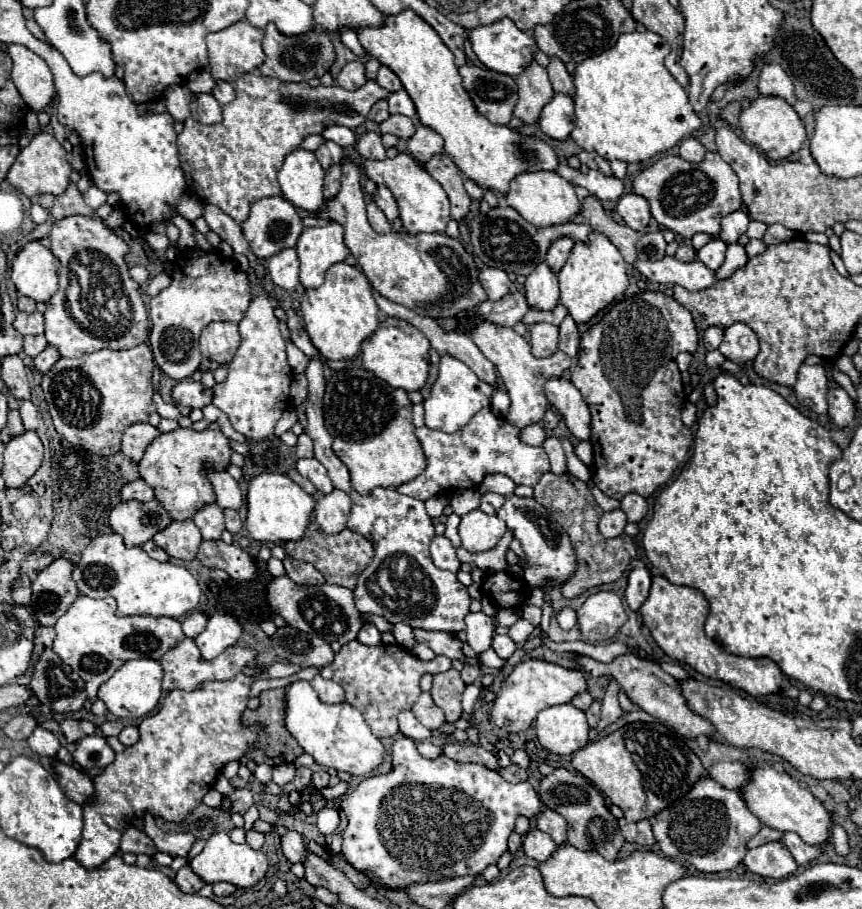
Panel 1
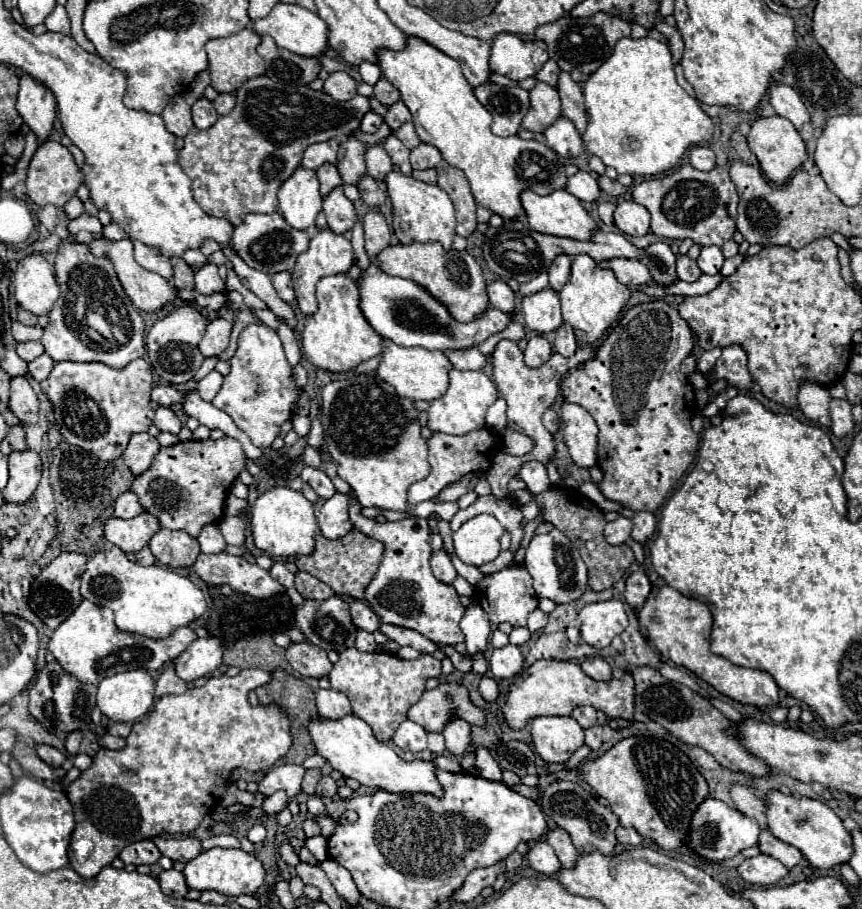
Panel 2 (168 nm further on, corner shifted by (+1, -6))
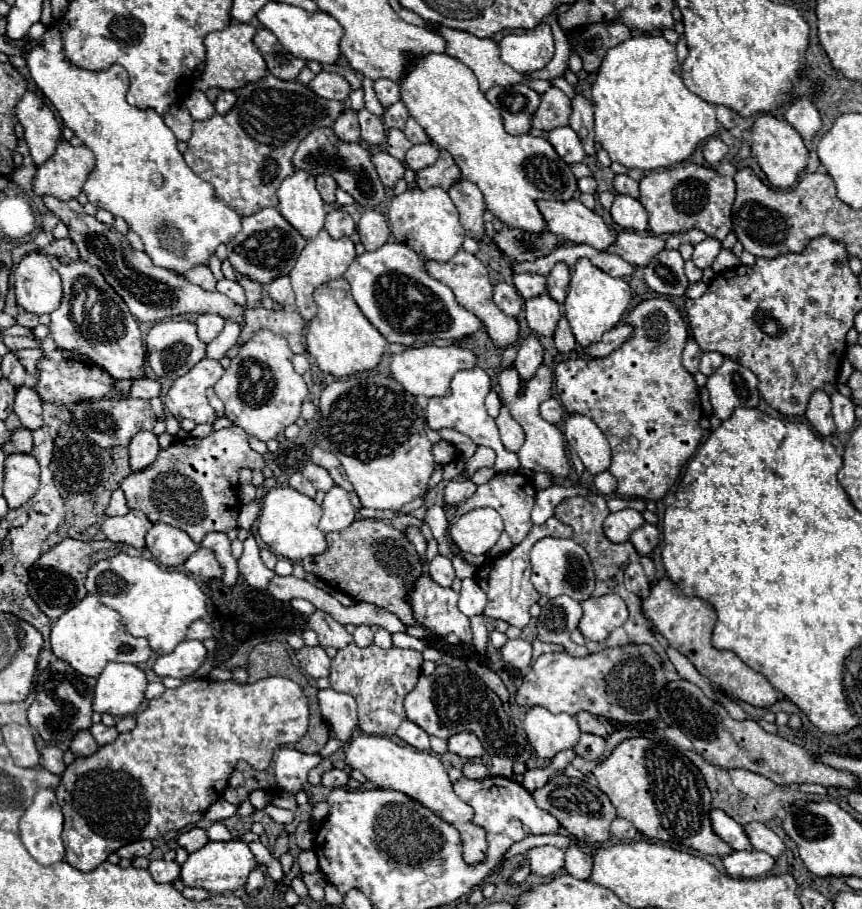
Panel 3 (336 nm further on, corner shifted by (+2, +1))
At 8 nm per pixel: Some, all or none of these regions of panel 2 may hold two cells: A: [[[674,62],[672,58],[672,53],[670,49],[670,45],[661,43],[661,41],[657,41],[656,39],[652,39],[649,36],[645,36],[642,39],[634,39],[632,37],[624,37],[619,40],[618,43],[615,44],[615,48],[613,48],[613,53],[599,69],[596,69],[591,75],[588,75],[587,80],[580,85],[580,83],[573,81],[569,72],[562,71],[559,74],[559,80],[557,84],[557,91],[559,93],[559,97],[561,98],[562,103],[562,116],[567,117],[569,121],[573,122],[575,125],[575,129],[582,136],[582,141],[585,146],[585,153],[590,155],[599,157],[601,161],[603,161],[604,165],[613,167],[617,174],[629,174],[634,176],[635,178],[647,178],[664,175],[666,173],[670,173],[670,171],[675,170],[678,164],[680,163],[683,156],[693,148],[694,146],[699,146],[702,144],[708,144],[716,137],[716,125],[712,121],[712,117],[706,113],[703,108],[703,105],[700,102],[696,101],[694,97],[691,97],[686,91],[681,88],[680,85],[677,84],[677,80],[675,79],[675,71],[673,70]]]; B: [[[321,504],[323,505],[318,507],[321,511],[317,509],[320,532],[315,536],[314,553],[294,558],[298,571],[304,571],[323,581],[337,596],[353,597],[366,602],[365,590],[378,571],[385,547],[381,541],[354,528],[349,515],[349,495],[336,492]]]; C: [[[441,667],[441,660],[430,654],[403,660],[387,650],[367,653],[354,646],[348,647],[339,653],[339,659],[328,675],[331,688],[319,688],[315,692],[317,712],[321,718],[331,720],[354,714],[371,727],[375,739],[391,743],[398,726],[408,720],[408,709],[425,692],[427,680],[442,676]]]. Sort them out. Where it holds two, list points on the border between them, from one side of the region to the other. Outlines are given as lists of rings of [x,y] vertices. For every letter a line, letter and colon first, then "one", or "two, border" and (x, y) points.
A: two, border (583, 85), (581, 90), (587, 123), (582, 136)
B: two, border (353, 528), (344, 535), (334, 539), (327, 538), (320, 531)
C: two, border (330, 688), (340, 690), (346, 696), (353, 713)

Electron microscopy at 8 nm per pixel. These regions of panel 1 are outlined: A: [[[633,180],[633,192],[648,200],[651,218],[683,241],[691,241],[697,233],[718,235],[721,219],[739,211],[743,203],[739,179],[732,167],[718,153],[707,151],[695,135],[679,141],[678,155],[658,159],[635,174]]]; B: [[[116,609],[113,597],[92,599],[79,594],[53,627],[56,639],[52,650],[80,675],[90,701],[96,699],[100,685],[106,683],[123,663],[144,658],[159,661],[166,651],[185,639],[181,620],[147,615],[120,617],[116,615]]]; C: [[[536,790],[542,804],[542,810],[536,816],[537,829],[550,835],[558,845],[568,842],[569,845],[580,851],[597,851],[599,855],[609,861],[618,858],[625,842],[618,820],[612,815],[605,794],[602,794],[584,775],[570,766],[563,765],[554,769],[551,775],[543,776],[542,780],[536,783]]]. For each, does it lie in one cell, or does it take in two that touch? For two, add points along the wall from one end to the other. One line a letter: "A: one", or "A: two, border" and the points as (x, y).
A: two, border (707, 151), (703, 159), (698, 162), (686, 160), (678, 155)
B: one
C: two, border (542, 807), (555, 810), (565, 820), (567, 841)

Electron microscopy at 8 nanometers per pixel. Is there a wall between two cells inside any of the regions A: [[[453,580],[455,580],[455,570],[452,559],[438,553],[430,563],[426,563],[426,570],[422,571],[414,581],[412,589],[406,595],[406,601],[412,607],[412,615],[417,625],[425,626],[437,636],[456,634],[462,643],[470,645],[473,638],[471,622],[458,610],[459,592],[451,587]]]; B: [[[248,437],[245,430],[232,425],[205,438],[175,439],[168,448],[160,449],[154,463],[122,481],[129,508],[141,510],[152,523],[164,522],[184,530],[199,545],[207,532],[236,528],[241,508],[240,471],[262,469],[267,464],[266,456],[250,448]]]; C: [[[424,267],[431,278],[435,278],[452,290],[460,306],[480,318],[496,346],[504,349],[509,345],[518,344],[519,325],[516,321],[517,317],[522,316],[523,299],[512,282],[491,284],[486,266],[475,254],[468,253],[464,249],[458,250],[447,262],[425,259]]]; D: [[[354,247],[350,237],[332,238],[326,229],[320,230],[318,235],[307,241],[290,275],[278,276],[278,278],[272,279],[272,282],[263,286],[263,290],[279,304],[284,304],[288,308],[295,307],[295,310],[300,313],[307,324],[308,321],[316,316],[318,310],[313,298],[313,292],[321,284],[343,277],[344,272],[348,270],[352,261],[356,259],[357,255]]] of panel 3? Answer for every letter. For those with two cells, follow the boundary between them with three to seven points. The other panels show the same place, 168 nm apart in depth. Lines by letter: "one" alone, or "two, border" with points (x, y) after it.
A: two, border (426, 569), (436, 582), (450, 587)
B: one
C: two, border (493, 285), (493, 303), (508, 315), (516, 317)
D: two, border (289, 275), (292, 291), (295, 306)

